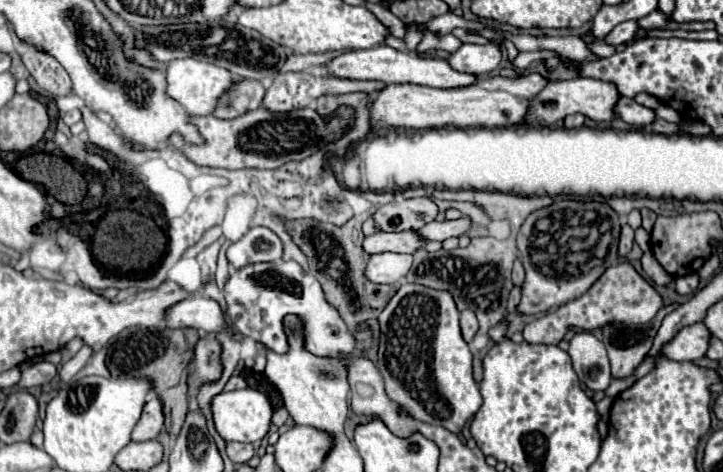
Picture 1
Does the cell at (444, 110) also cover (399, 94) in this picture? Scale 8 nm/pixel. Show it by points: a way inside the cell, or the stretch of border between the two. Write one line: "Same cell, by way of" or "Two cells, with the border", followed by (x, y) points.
Same cell, by way of (409, 90)

